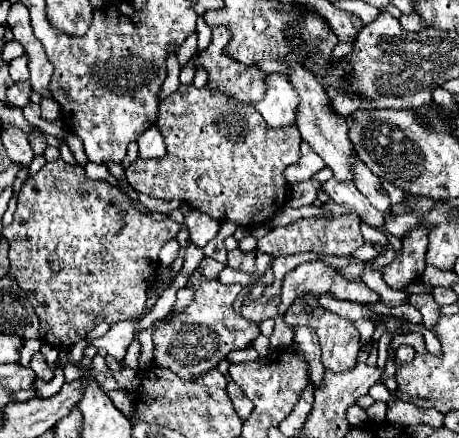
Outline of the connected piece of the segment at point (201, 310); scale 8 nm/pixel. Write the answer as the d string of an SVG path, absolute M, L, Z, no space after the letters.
M196 269L192 275L188 275L186 285L194 289L192 303L170 321L160 323L152 335L152 341L160 367L168 367L180 377L196 377L216 369L230 351L250 347L252 341L260 335L260 323L248 321L236 313L234 301L242 289L238 283L224 285L218 279L206 279Z

